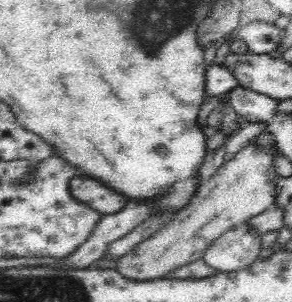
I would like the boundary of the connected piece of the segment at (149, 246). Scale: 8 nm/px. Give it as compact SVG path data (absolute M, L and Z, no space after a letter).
M254 143L247 145L213 177L199 184L194 196L165 227L117 260L116 270L127 279L163 278L169 271L197 261L223 233L275 204L274 161L267 150L255 147Z

